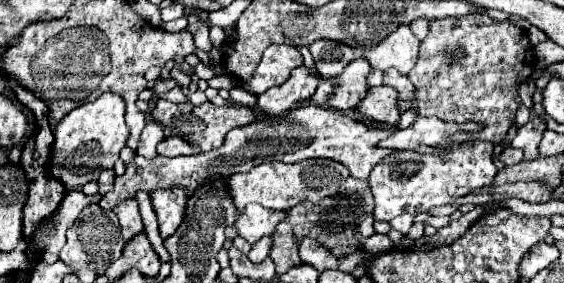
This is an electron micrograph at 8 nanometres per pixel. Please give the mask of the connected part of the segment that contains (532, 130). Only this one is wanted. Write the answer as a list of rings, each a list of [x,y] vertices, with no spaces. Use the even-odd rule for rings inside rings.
[[[535,103],[533,109],[531,109],[531,117],[529,117],[529,123],[523,125],[517,135],[513,137],[511,145],[513,147],[519,147],[525,151],[525,159],[531,161],[531,159],[537,159],[539,157],[539,141],[543,137],[543,131],[547,129],[547,123],[543,119],[545,111],[543,111],[543,105],[541,103]]]

